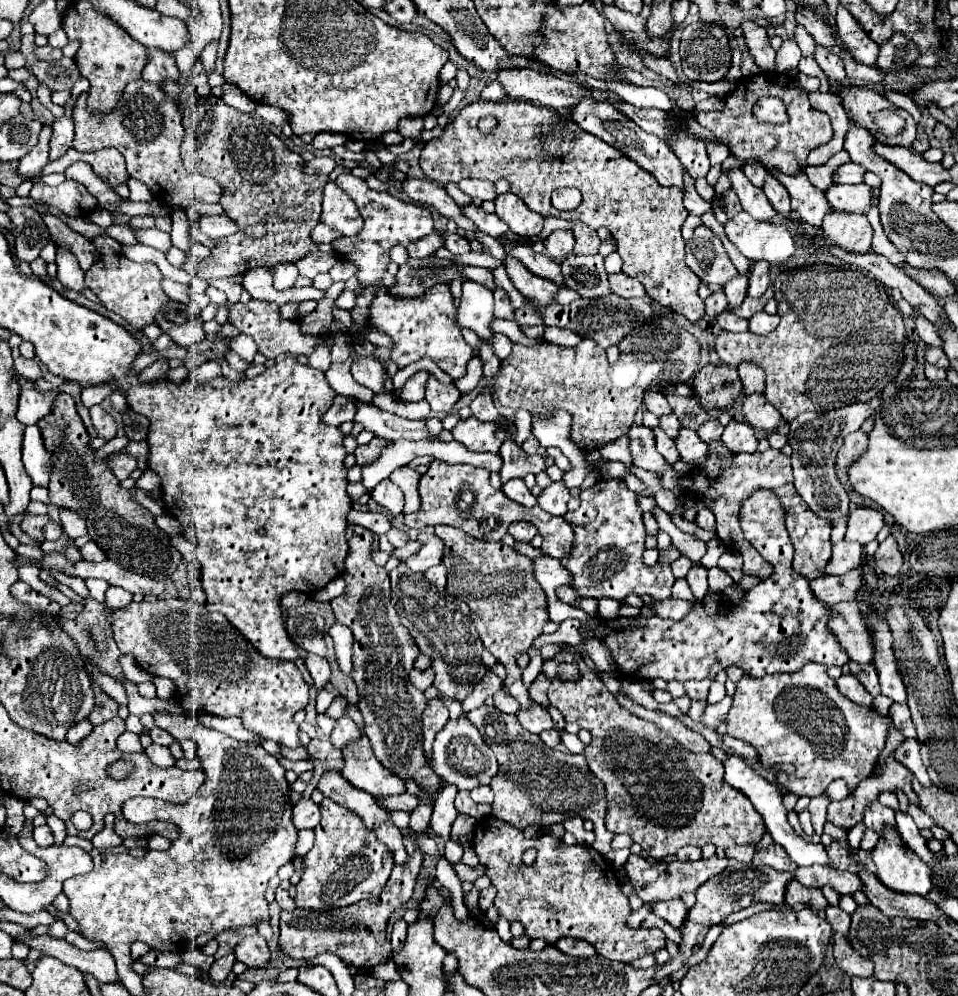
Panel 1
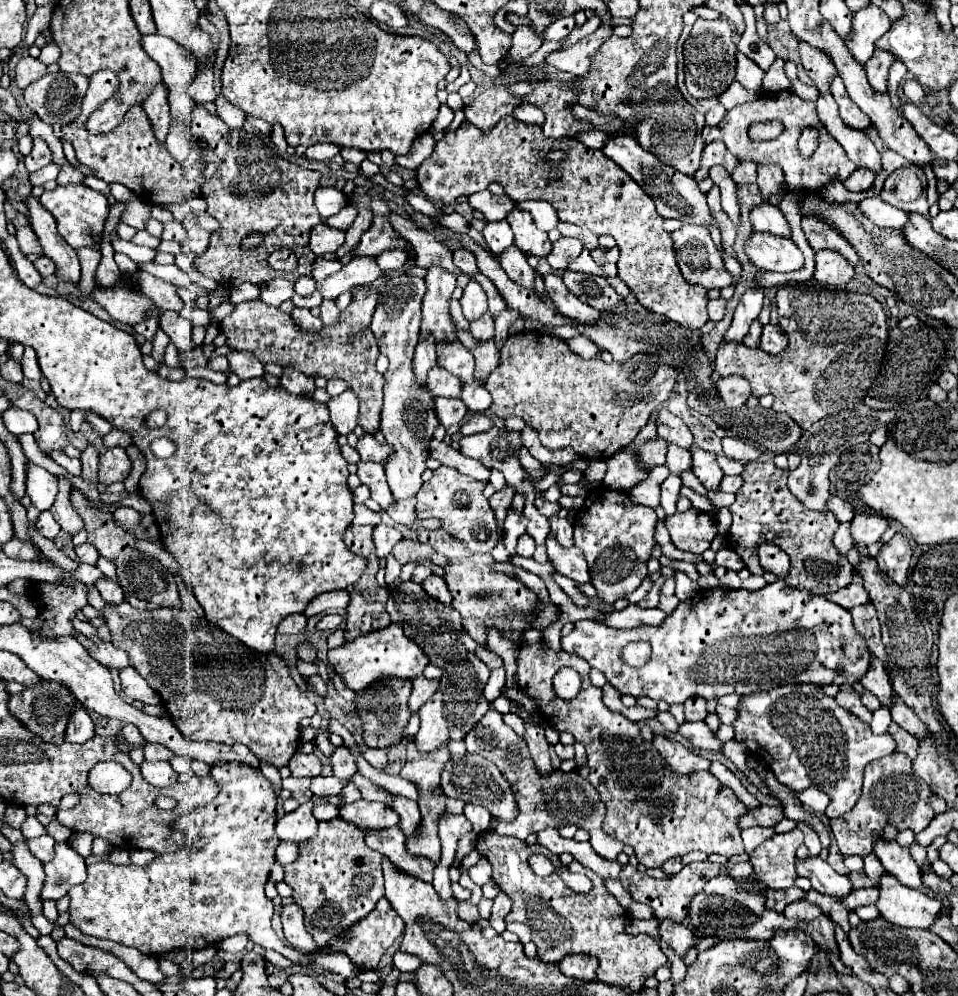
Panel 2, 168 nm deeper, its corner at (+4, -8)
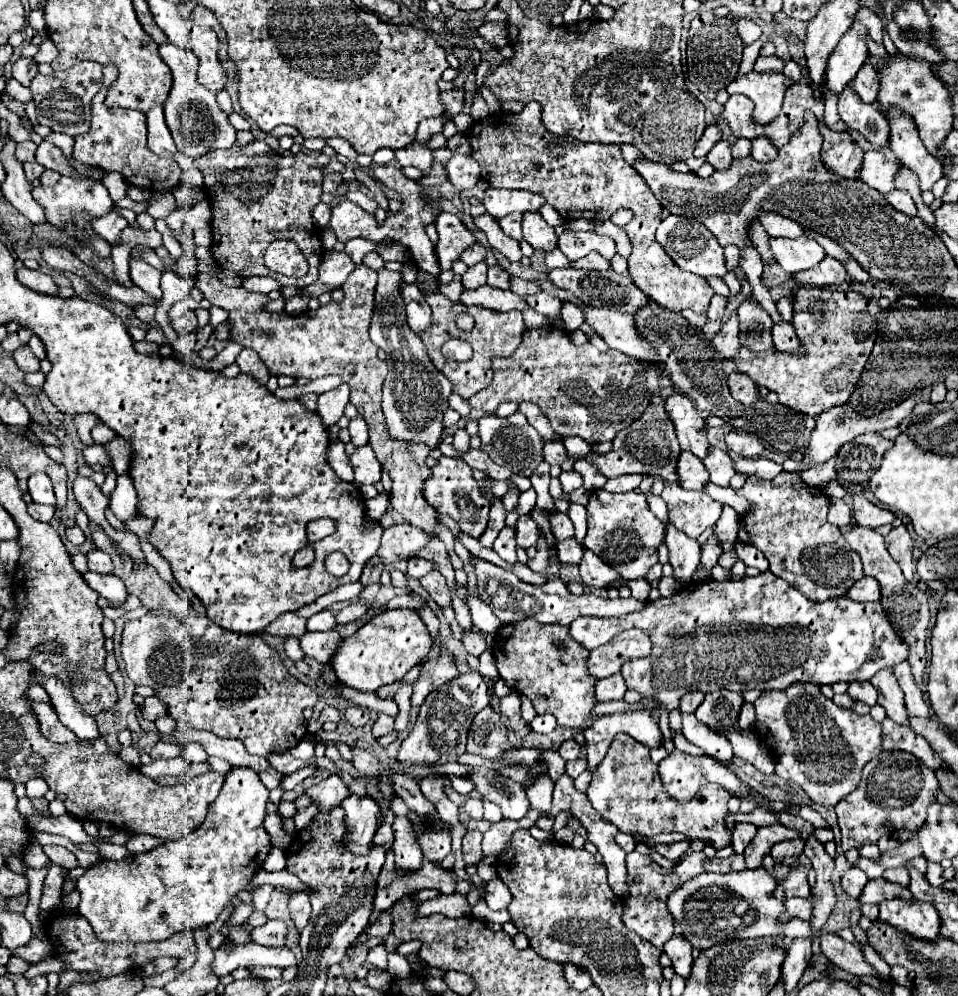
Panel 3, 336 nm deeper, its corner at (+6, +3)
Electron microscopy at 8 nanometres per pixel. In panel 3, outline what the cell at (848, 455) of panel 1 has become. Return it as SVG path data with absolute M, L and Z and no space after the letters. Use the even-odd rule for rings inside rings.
M864 434L848 442L838 452L836 478L840 482L868 482L880 468L884 454L894 446L894 440L886 440L880 434Z

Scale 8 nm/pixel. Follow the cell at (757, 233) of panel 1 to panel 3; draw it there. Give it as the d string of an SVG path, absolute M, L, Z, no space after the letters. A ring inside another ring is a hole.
M800 236L800 240L772 240L770 238L770 248L776 256L776 262L788 274L814 268L818 262L826 258L824 248L816 240L806 236Z

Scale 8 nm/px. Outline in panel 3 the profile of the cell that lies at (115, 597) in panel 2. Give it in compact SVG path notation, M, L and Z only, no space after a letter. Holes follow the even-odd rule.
M90 550L86 554L88 558L88 568L92 572L100 572L100 574L112 574L112 560L108 554L104 554L102 550Z

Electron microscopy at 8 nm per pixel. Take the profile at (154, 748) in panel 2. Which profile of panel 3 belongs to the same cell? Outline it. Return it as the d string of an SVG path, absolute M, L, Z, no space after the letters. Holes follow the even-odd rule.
M160 740L160 742L154 746L154 750L150 752L150 758L152 758L152 760L160 760L160 758L168 760L168 758L176 758L176 756L180 756L180 754L182 754L182 748L180 748L178 744L170 744L170 742Z

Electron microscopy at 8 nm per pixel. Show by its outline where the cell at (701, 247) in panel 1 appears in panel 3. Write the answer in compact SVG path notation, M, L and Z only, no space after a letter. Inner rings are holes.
M670 214L666 220L660 222L660 226L656 230L656 240L668 252L668 256L674 260L674 264L680 266L684 272L692 272L702 278L710 278L710 276L722 278L728 272L724 266L722 246L714 240L712 232L708 232L708 228L704 228L698 220L688 220L684 216Z

